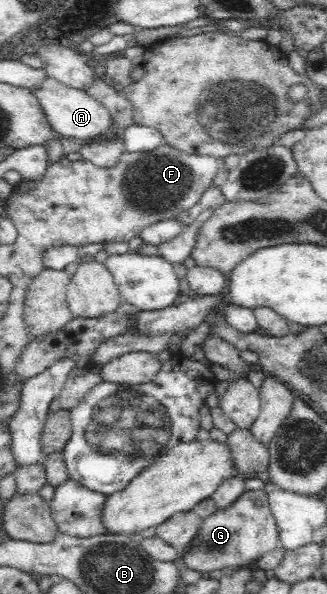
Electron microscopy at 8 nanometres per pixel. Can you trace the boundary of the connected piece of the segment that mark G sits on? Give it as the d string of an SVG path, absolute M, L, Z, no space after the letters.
M245 490L230 507L202 520L199 530L191 539L190 549L184 553L183 563L188 569L217 575L226 567L252 567L260 557L274 551L279 545L278 526L266 491Z

